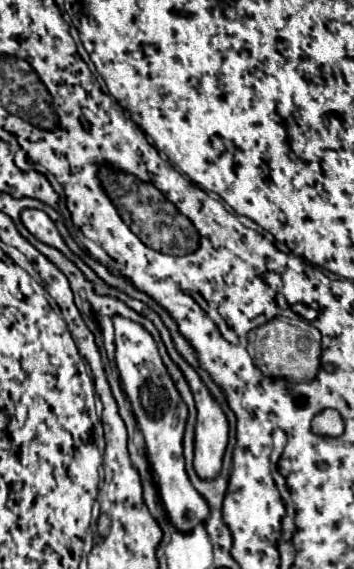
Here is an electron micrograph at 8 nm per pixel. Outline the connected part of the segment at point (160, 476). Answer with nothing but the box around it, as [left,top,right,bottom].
[113,317,209,533]

